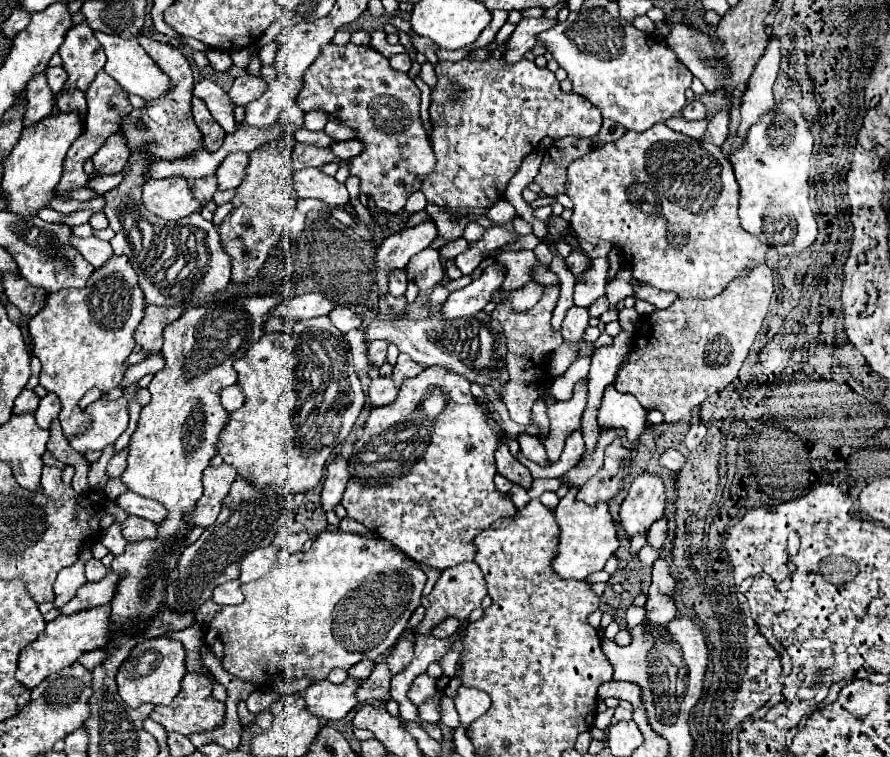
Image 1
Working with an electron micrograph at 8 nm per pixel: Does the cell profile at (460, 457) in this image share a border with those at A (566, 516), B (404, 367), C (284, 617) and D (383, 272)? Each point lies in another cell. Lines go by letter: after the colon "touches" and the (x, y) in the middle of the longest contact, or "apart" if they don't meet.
A: apart
B: touches (410, 377)
C: touches (396, 548)
D: apart

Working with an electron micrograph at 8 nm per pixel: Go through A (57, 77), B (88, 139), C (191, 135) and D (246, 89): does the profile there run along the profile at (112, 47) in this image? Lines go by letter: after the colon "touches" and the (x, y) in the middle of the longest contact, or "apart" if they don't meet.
A: apart
B: touches (116, 80)
C: touches (157, 68)
D: apart

